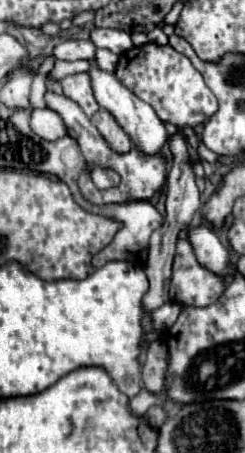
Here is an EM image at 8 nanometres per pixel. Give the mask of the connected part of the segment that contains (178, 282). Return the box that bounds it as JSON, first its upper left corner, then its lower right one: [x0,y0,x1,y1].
[170,240,228,306]

